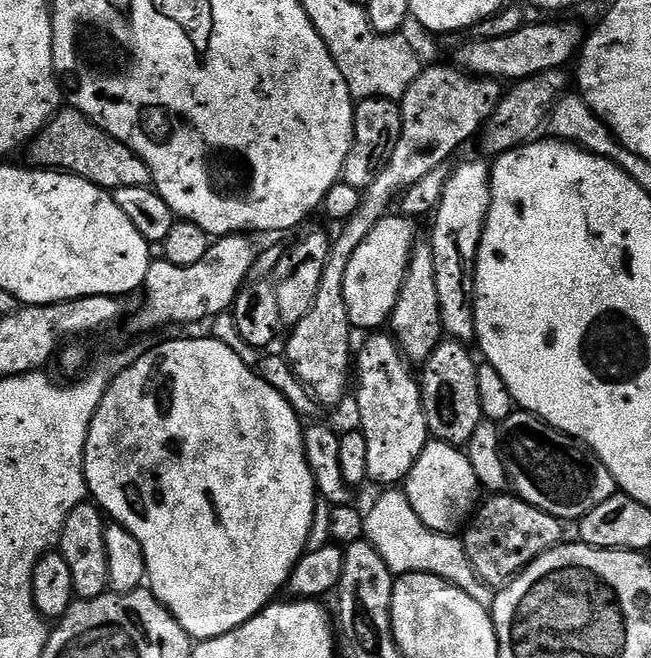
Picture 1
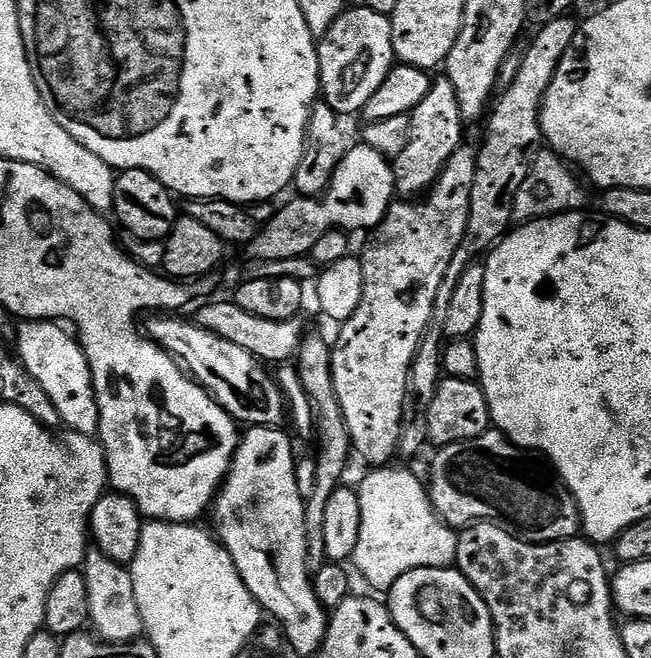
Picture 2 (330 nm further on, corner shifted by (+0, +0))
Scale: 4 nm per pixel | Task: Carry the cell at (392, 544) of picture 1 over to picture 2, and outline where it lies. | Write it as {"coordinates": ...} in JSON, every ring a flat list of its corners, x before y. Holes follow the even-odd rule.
{"coordinates":[[376,466,358,483,362,506,362,530,352,560,364,580,377,593,387,593,410,570,446,568,455,565,457,529,441,520,432,508,425,481,397,466]]}

